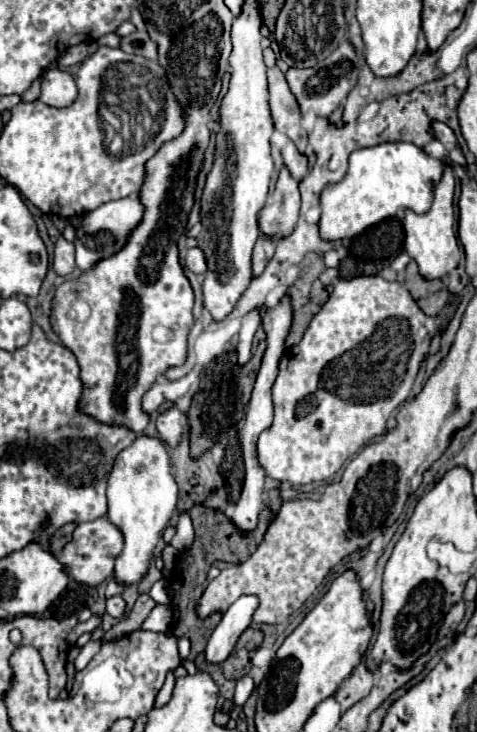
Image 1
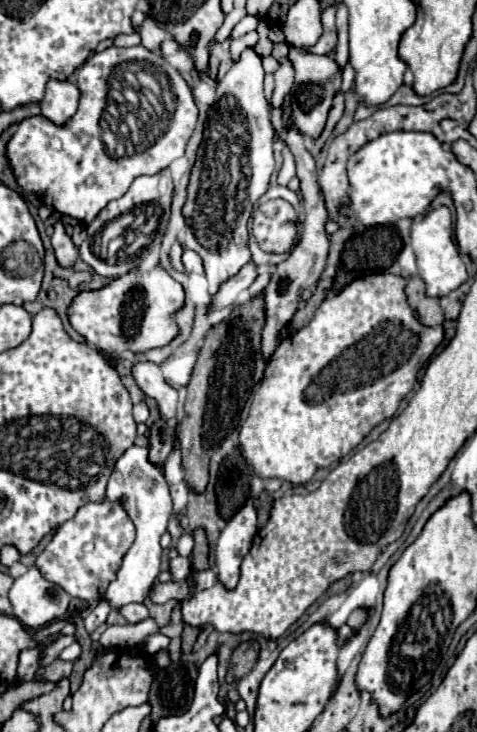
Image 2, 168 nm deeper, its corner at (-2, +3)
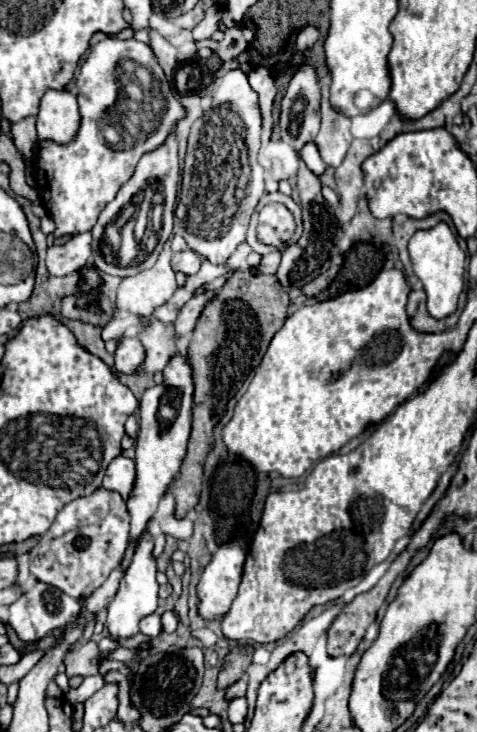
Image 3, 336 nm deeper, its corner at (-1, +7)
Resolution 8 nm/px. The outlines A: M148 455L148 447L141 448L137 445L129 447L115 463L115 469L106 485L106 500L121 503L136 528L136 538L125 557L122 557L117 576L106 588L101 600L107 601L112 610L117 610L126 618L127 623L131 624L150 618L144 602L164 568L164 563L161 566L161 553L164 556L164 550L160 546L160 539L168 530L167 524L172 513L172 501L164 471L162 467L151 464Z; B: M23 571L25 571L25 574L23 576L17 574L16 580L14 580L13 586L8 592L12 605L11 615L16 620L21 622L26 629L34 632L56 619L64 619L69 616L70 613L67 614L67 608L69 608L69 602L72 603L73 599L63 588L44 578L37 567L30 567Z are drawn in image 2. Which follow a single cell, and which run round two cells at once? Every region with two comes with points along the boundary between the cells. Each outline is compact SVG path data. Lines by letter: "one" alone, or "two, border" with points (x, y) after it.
A: two, border (143, 604), (137, 602), (127, 603), (118, 611)
B: one

